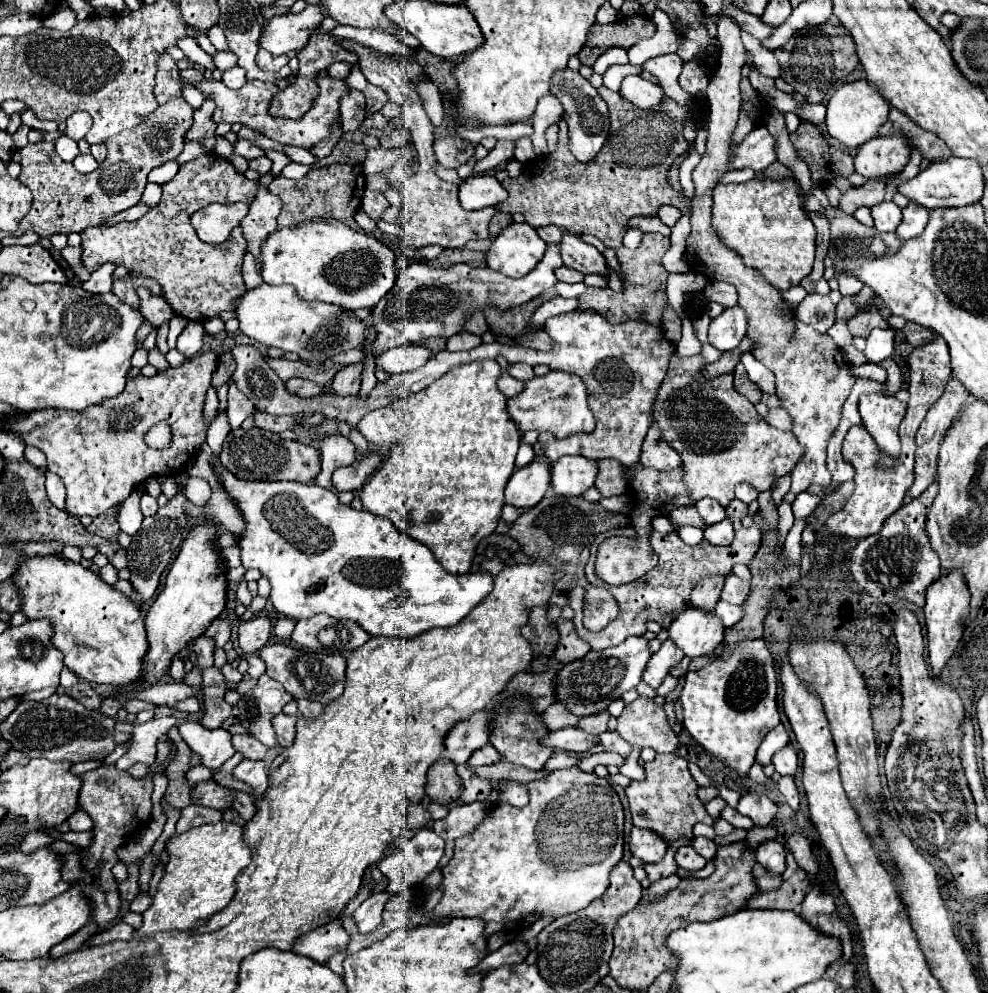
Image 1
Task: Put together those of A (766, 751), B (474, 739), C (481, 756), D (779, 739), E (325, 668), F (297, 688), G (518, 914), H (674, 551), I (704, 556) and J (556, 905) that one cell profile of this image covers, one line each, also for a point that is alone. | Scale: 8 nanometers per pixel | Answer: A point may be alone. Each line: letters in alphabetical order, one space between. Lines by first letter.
A D
B
C
E F
G J
H I

